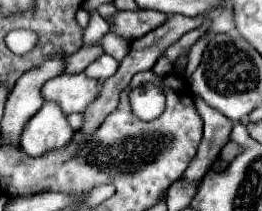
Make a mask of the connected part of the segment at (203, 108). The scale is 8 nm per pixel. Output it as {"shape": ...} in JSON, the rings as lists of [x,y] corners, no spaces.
{"shape":[[[196,97],[194,105],[200,119],[204,121],[204,139],[198,149],[198,155],[194,157],[194,163],[190,163],[190,167],[186,169],[182,177],[192,181],[202,179],[206,175],[206,171],[218,159],[220,149],[230,141],[230,131],[234,127],[234,123],[226,119],[226,115],[222,115],[220,111],[214,111],[214,107],[210,107],[208,103],[202,103],[202,99]]]}

